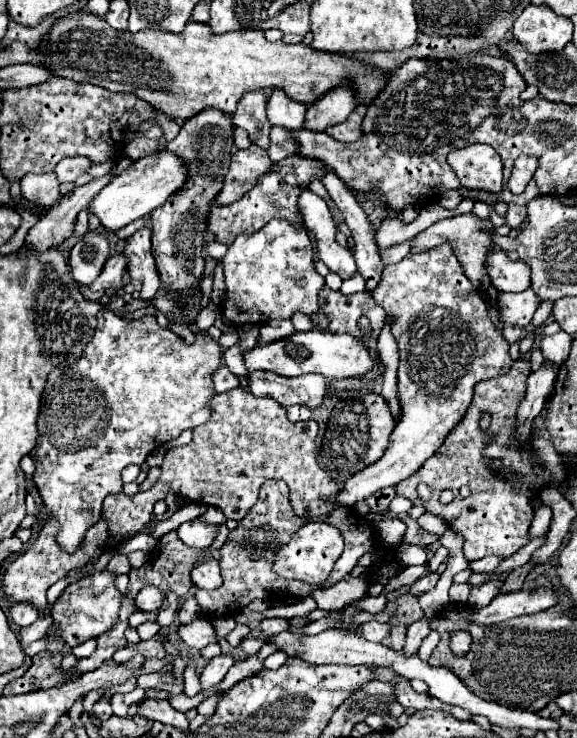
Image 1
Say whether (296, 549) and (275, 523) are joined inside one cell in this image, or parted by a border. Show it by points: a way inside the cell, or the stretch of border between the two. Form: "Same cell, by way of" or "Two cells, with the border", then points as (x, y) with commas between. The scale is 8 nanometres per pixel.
Two cells, with the border (286, 579), (279, 576), (273, 570), (275, 558), (277, 558), (278, 551), (284, 545), (287, 545), (287, 542), (291, 541), (294, 533), (303, 527)

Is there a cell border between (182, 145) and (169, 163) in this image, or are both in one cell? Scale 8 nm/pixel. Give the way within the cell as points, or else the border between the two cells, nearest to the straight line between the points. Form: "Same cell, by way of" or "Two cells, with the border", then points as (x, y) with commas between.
Two cells, with the border (182, 188), (186, 181), (188, 181), (187, 167), (183, 159), (179, 158), (176, 153), (166, 150)

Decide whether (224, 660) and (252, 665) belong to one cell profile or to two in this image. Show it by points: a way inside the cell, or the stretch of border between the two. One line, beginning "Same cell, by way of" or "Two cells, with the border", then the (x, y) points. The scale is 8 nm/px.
Two cells, with the border (199, 692), (205, 693), (220, 685), (226, 673), (234, 666), (236, 658)

